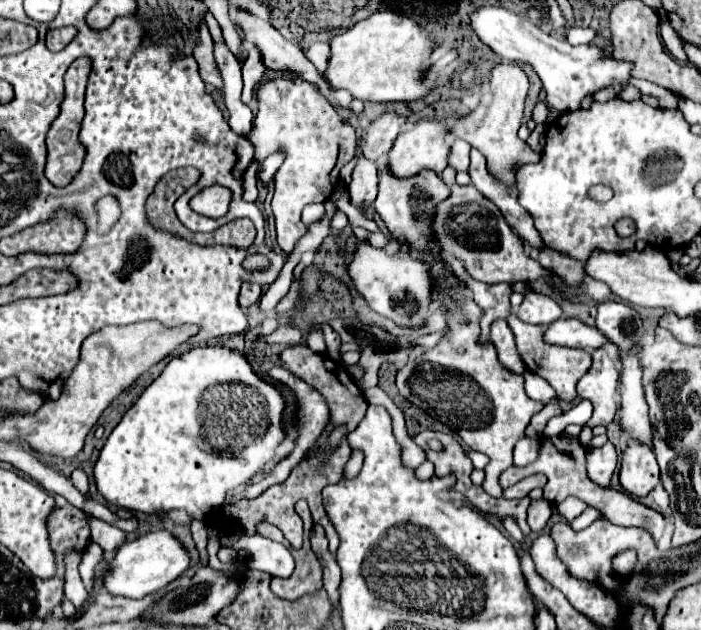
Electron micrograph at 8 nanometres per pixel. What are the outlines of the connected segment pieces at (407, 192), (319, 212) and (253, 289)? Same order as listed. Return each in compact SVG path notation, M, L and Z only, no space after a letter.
M385 166L379 170L379 194L375 200L375 210L379 212L381 220L391 232L391 240L399 242L401 248L409 250L417 260L429 262L435 260L435 256L441 256L441 248L431 242L433 230L431 230L431 218L435 218L435 206L449 198L449 188L435 172L421 172L413 178L393 178L385 170Z
M324 203L309 204L302 211L301 220L306 226L322 218L325 213Z
M244 282L241 286L238 302L241 307L249 307L255 304L262 295L262 287L259 284Z

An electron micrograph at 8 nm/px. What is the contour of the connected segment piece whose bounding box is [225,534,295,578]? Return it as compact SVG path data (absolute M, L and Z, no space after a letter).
M243 534L239 540L225 546L235 550L241 550L241 548L249 550L253 556L253 568L267 572L271 576L289 578L295 570L295 560L293 560L291 552L283 544L277 544L277 542L267 540L263 536Z

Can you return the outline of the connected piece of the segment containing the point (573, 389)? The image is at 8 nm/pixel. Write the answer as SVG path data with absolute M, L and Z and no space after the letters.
M511 312L509 316L509 328L515 334L515 342L517 342L517 350L521 360L525 362L527 370L545 378L555 390L557 396L561 400L575 400L577 396L577 382L579 378L589 370L591 366L591 358L589 352L585 350L577 350L577 348L561 348L561 346L545 346L545 342L541 342L541 334L545 332L545 326L533 326L533 324L525 324L521 322L515 312Z

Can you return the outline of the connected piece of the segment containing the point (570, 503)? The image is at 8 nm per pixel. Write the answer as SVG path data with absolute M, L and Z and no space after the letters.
M565 498L565 502L561 502L557 506L557 510L561 512L561 516L565 516L567 522L575 520L579 514L583 514L587 510L587 504L581 502L579 498Z

